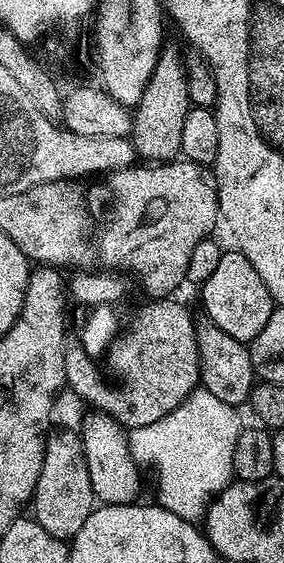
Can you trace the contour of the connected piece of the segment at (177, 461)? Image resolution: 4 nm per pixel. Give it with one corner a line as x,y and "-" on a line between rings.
196,388
177,408
173,408
173,412
161,416
161,420
134,427
127,434
127,444
133,460
138,462
140,467
147,469
148,466
149,469
155,470
158,505
181,516
186,522
198,523
204,517
205,504
210,503
214,495
221,493
233,481
233,444
237,444
241,429
239,413
236,407
225,404
225,400
217,400
213,392

